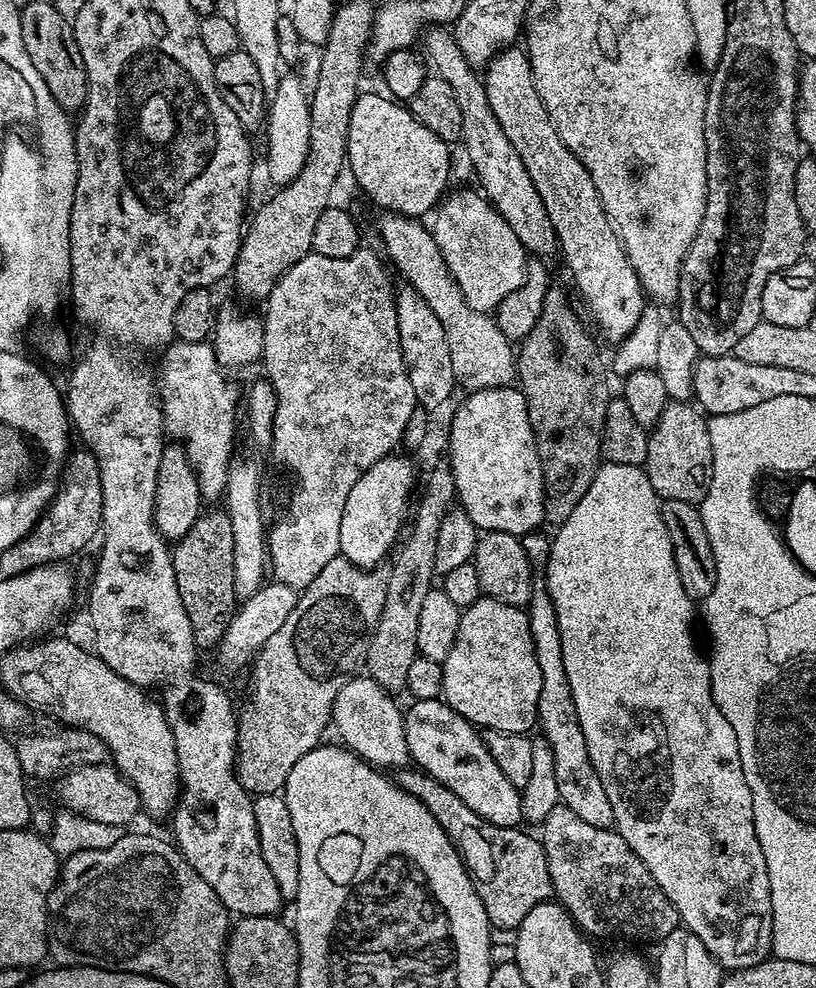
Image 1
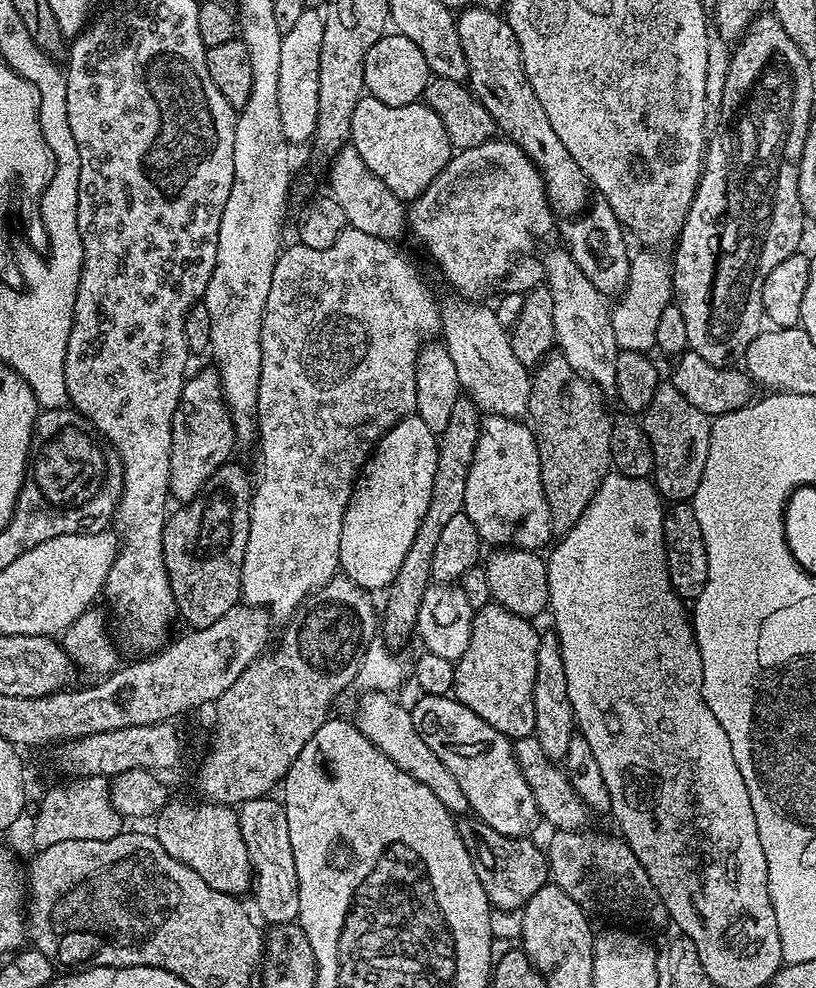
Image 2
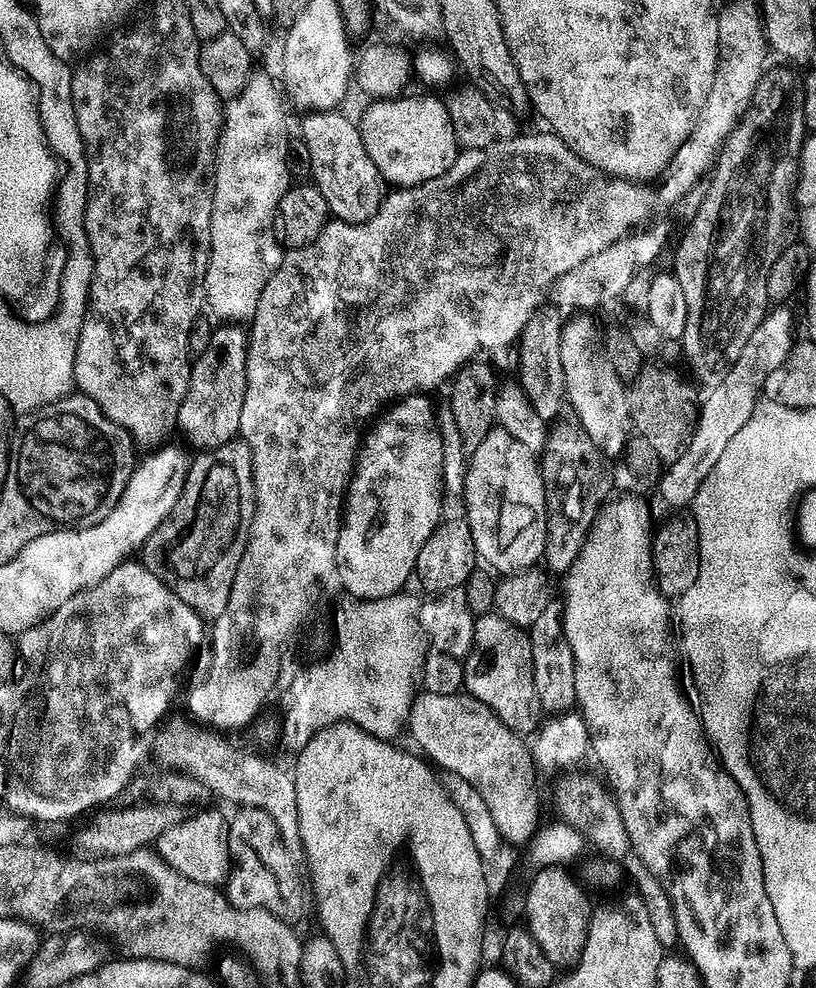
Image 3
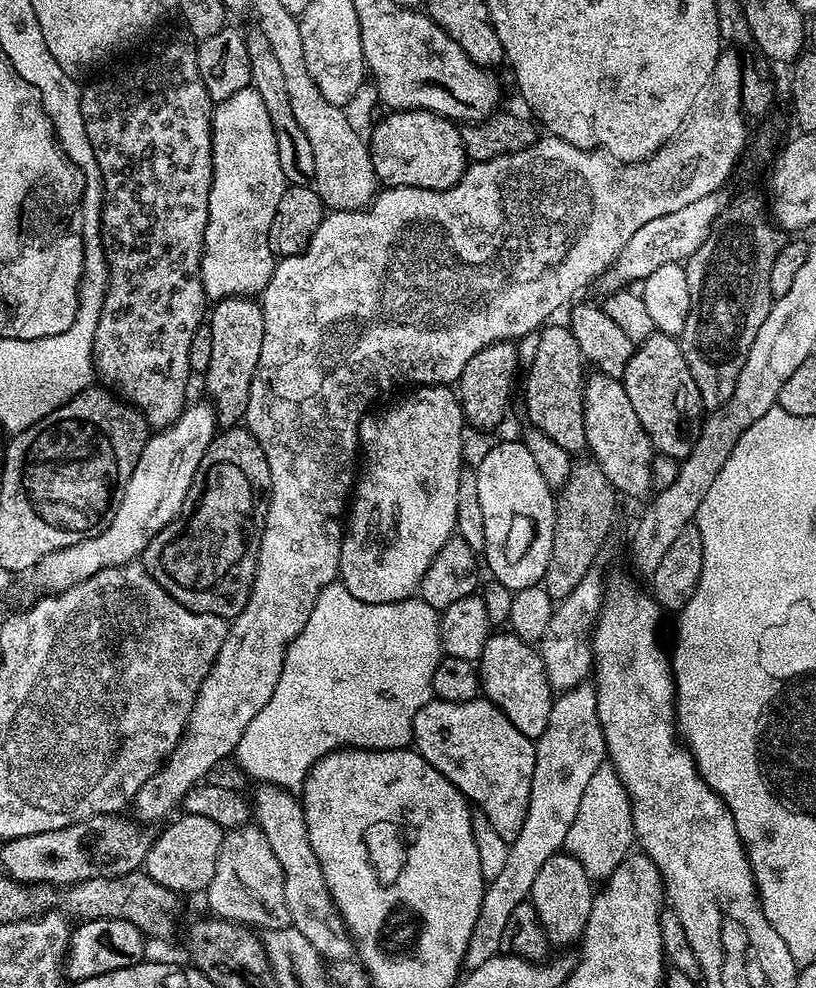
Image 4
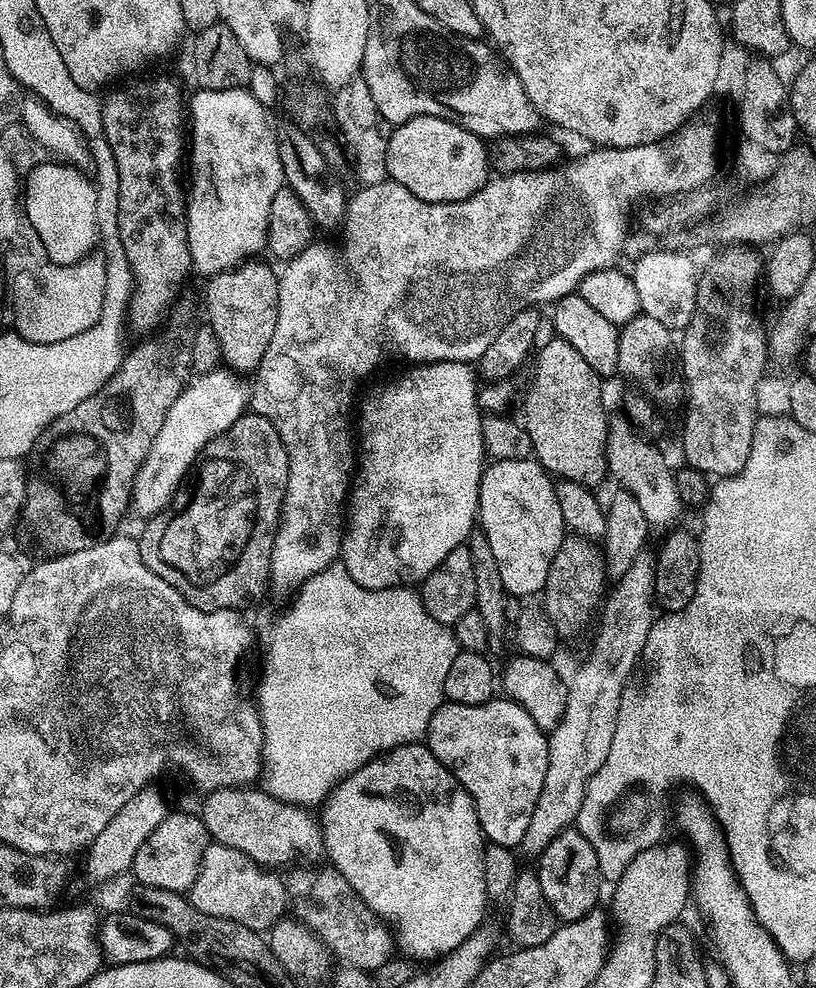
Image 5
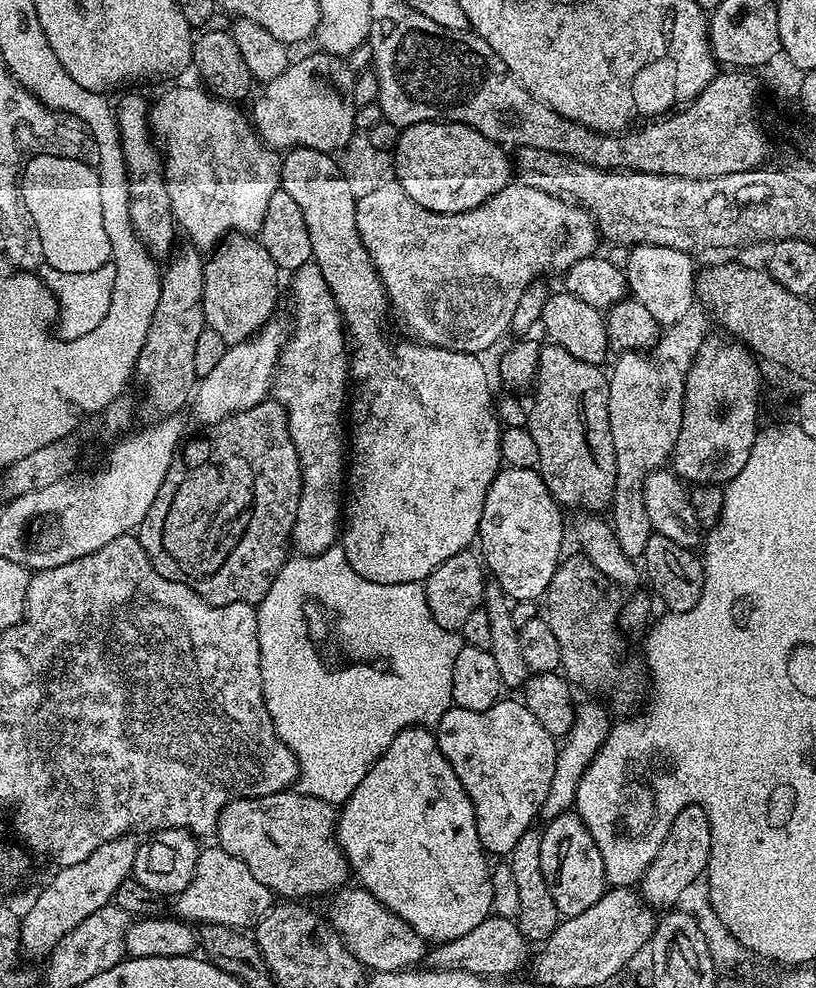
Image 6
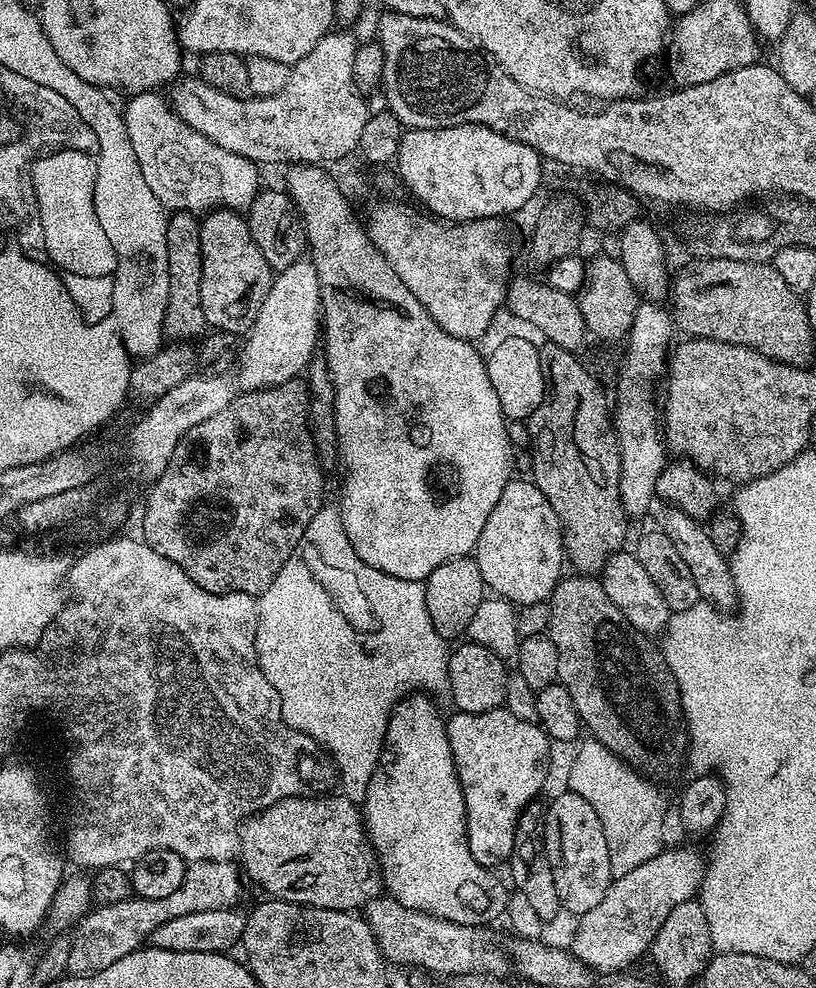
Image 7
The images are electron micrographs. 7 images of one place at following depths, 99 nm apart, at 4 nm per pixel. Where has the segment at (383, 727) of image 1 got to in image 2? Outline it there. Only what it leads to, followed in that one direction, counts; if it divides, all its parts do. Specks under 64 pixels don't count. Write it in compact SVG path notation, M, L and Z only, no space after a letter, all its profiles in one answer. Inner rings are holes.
M364 692L361 697L360 705L356 708L356 716L354 715L358 731L374 747L382 750L382 754L386 754L386 758L390 758L394 766L406 770L410 778L418 778L422 786L430 786L438 802L442 802L442 806L446 806L448 812L457 818L463 817L463 812L469 811L466 794L462 794L462 786L458 786L454 774L450 774L450 770L446 770L446 766L438 762L438 754L434 754L434 750L426 746L423 736L418 734L418 730L414 730L411 711L407 707L403 708L398 701L391 700L393 697L386 692Z

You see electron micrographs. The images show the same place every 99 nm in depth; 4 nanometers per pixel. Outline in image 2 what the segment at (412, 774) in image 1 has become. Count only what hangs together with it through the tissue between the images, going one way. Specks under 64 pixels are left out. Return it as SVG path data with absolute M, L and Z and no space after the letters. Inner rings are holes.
M473 819L471 823L472 840L470 836L470 851L476 862L478 882L482 882L482 890L486 890L486 898L489 905L493 909L499 910L501 908L504 912L510 912L509 914L523 909L524 904L530 902L530 898L534 898L534 894L538 894L538 890L542 890L542 886L549 883L550 880L548 857L542 851L541 845L539 848L538 845L531 844L531 839L523 836L498 834L498 830L486 826L482 821L477 819Z

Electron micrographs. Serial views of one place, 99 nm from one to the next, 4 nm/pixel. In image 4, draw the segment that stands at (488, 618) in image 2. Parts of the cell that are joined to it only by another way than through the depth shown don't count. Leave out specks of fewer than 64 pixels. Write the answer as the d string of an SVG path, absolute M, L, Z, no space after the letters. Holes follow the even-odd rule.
M496 630L489 635L486 646L482 646L478 671L483 695L500 708L502 714L506 714L506 718L526 734L526 738L534 742L539 740L550 722L554 699L539 651L511 630Z

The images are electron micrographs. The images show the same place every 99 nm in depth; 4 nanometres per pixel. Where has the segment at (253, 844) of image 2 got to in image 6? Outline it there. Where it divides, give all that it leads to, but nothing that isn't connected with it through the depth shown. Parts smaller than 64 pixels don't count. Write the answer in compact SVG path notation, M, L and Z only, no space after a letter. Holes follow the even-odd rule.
M219 846L205 847L198 858L198 866L194 870L194 878L186 890L175 897L175 915L186 922L201 924L221 924L237 930L251 929L274 903L274 894L250 870L246 870L246 862L234 858L234 854L226 854Z

